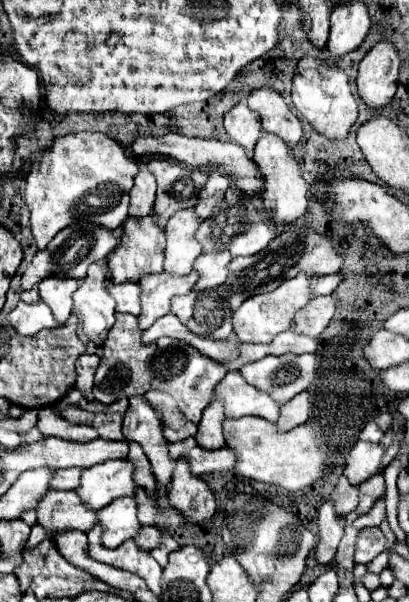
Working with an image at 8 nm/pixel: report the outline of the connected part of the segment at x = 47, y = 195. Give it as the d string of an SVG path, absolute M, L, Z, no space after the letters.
M75 133L57 137L51 151L43 153L39 169L31 169L25 185L25 203L31 213L31 233L39 249L73 223L95 223L103 229L117 229L129 207L129 191L137 163L123 153L123 147L103 133Z

